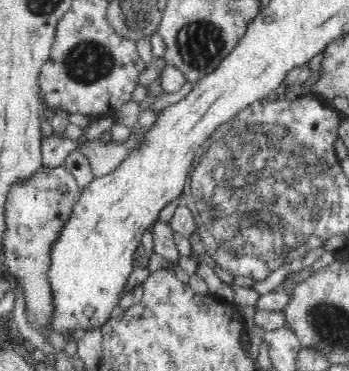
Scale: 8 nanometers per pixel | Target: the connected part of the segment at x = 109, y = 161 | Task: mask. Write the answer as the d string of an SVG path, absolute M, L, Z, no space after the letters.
M136 126L125 143L115 143L112 140L111 143L104 144L97 140L85 143L79 152L87 157L93 175L99 178L113 172L125 160L124 158L129 155L129 152L139 148L139 144L143 142L143 136L147 132L149 130L145 131L141 126Z

